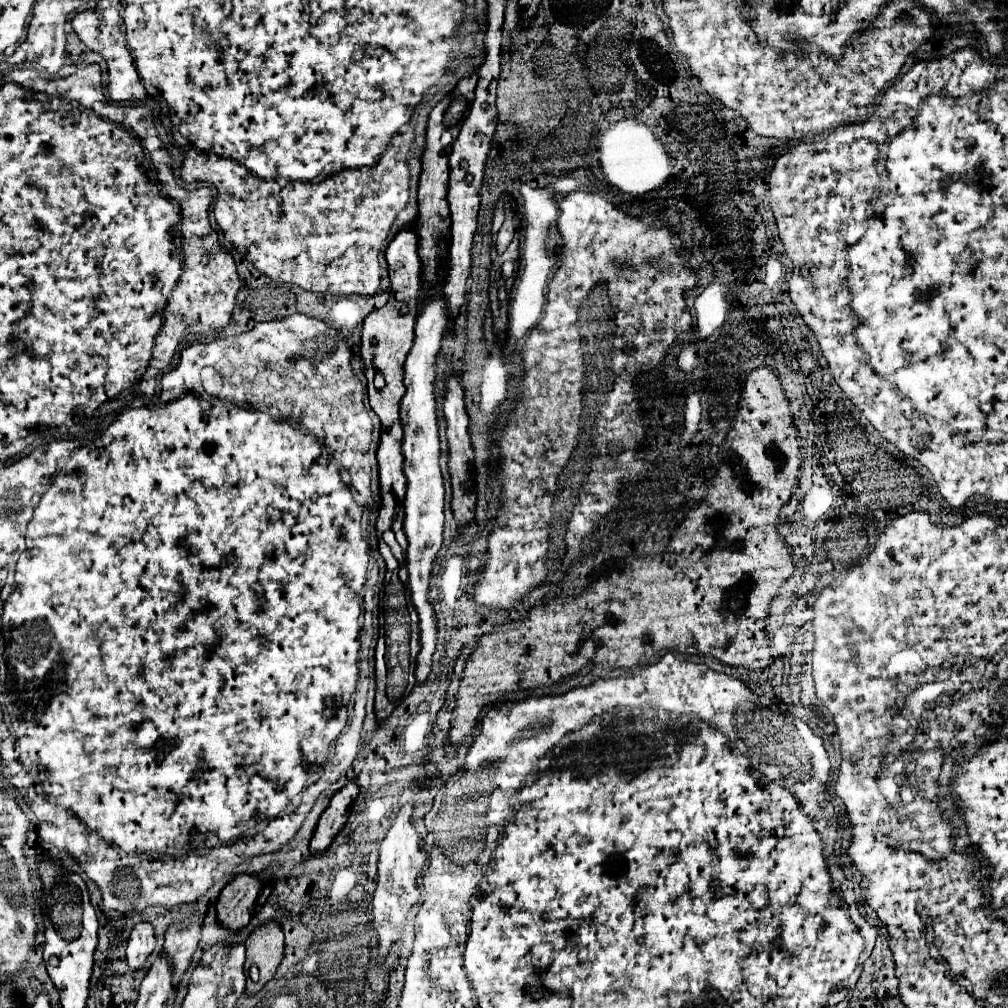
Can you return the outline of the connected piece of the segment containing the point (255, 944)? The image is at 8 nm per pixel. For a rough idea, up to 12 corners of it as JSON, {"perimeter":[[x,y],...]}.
{"perimeter":[[276,920],[258,926],[246,940],[246,992],[258,992],[284,954],[284,932]]}

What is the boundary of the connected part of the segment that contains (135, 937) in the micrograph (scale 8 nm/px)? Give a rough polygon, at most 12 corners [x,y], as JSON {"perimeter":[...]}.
{"perimeter":[[148,920],[132,928],[128,966],[142,968],[154,952],[156,936]]}

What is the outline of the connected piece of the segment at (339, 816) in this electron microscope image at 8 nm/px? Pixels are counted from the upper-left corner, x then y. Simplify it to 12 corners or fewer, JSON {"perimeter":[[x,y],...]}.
{"perimeter":[[352,778],[340,788],[316,826],[310,852],[326,850],[344,828],[360,792]]}

